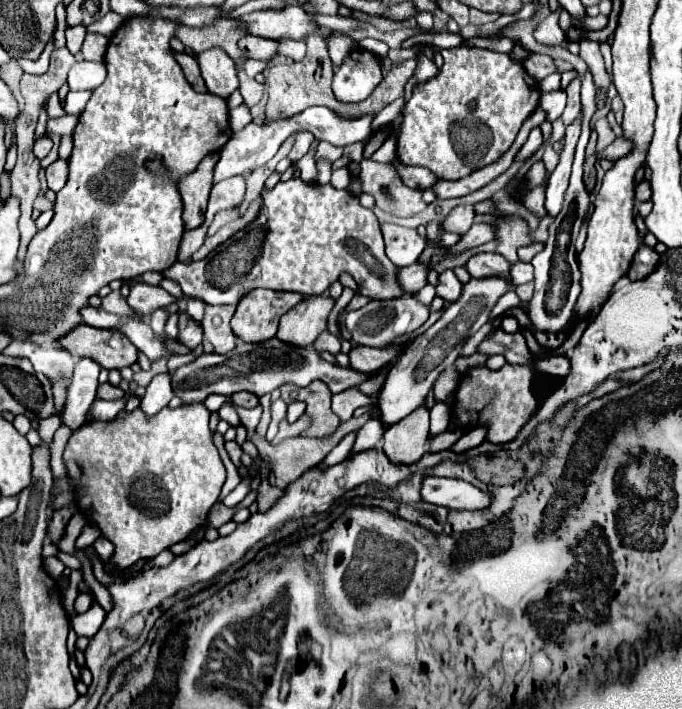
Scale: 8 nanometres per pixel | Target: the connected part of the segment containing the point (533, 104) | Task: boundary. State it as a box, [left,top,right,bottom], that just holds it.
[396,48,540,180]

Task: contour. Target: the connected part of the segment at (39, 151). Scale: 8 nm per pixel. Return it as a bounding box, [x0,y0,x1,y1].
[32,136,52,160]

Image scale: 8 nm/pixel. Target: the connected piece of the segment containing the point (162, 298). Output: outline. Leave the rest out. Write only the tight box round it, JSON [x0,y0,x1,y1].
[126,280,176,316]

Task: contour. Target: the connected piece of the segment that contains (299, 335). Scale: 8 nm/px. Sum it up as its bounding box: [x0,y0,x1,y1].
[276,296,332,346]

